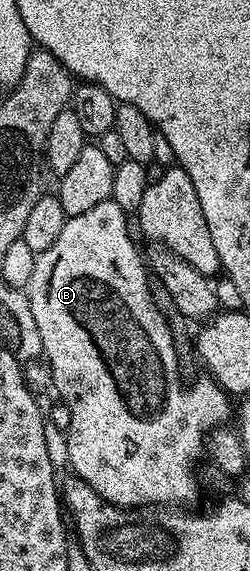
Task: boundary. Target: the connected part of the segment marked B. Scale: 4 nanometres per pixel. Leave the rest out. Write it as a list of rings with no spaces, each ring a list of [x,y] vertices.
[[[111,199],[98,202],[86,214],[70,216],[66,226],[62,226],[62,234],[54,241],[50,250],[39,253],[36,257],[33,277],[30,278],[26,291],[28,301],[34,312],[34,319],[38,324],[44,347],[43,359],[52,370],[51,387],[60,396],[59,399],[70,410],[70,426],[66,430],[69,444],[69,460],[71,471],[80,479],[86,481],[90,490],[94,490],[106,502],[119,508],[144,508],[148,504],[157,506],[192,506],[199,494],[200,488],[196,485],[196,463],[200,456],[205,455],[206,441],[214,428],[227,425],[234,412],[234,404],[229,393],[225,392],[215,380],[203,378],[193,384],[184,385],[180,381],[180,360],[176,357],[176,340],[164,321],[158,305],[152,301],[152,292],[148,289],[150,272],[142,259],[142,252],[136,249],[132,236],[128,233],[129,217]]]

